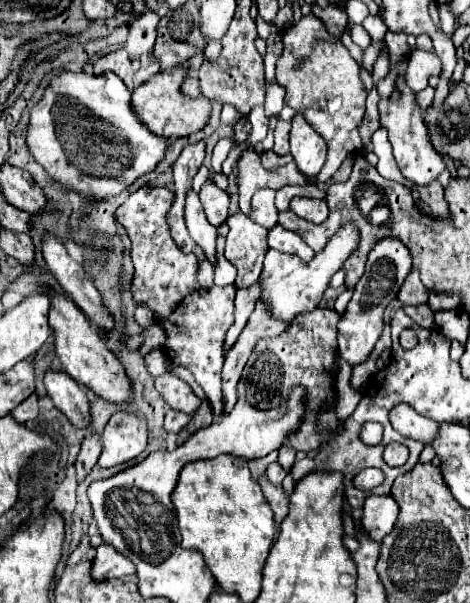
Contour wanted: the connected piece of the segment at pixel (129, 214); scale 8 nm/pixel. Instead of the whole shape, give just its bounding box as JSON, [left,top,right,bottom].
[116,185,234,417]

